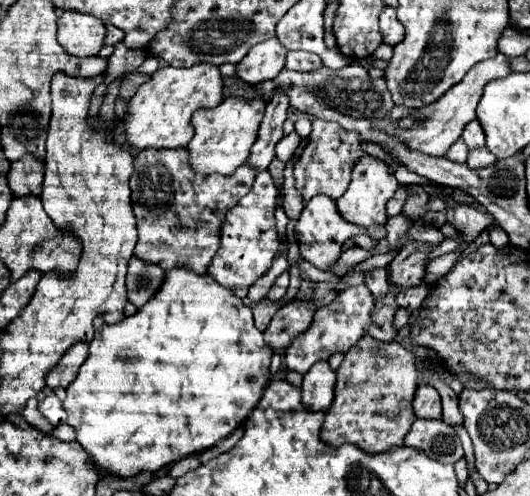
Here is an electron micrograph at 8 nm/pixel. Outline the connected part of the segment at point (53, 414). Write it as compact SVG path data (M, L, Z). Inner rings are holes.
M55 393L47 395L47 397L39 403L39 411L41 411L41 415L43 415L51 425L59 425L59 423L65 423L65 421L67 421L67 411L63 409L63 403L61 403L61 399L59 399Z

